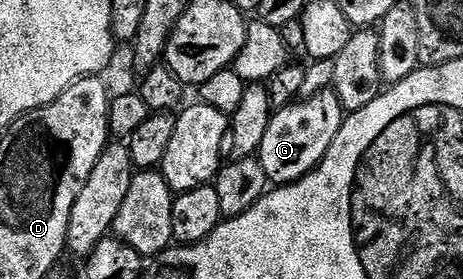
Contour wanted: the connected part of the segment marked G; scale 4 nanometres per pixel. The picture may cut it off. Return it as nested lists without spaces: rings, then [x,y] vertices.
[[[323,96],[297,99],[269,116],[258,154],[265,182],[276,187],[294,183],[316,168],[316,164],[326,155],[334,135],[340,129],[342,117],[335,108],[328,109],[324,100]]]

